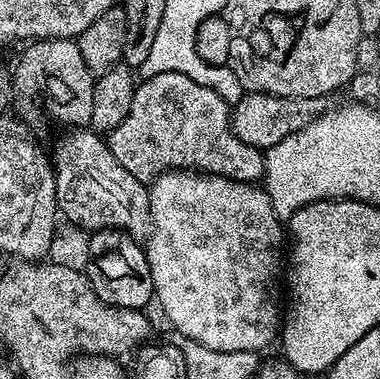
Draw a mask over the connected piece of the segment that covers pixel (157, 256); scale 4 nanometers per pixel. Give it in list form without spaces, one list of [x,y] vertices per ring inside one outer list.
[[[173,171],[160,175],[151,183],[148,199],[150,200],[150,216],[152,229],[146,239],[146,253],[150,264],[152,277],[152,293],[155,301],[160,301],[168,322],[177,330],[180,338],[188,338],[207,350],[221,350],[222,352],[264,352],[271,342],[275,343],[278,331],[282,326],[282,306],[280,310],[280,294],[276,291],[276,277],[280,274],[280,253],[286,250],[286,230],[282,219],[274,212],[270,204],[267,190],[259,185],[248,182],[234,182],[228,178],[219,178],[212,174],[199,172]]]

